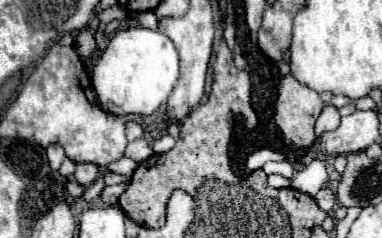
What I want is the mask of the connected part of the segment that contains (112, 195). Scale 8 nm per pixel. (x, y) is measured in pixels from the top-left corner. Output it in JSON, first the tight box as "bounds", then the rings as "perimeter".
{"bounds":[101,181,129,205],"perimeter":[[[127,181],[127,183],[119,183],[119,185],[109,185],[109,187],[105,187],[105,189],[103,189],[101,199],[103,199],[107,205],[117,203],[119,195],[121,195],[121,193],[123,193],[127,187],[129,187],[129,181]]]}

